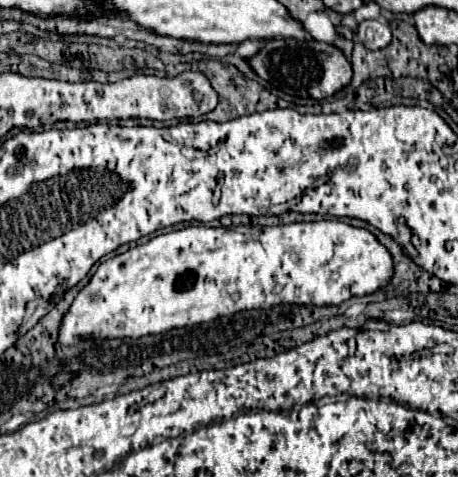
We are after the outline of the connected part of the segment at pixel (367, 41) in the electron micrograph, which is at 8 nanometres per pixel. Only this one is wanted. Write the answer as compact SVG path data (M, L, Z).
M367 19L361 21L357 27L357 39L367 47L367 49L381 49L387 47L391 41L391 29L387 21L377 21L377 19Z

